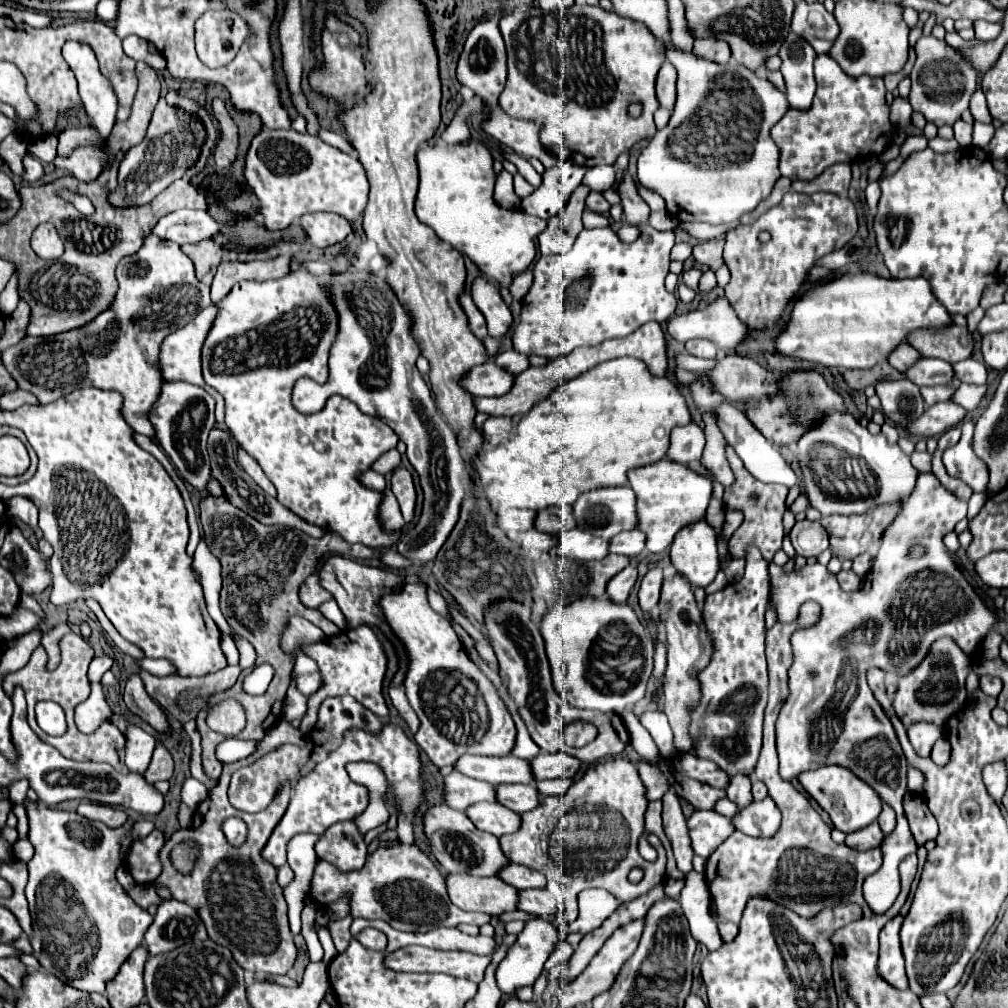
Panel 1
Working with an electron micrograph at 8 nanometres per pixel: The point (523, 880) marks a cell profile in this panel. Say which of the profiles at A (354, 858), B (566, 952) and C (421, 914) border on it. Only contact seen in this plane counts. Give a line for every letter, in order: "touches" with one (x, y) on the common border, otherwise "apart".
A: apart
B: apart
C: apart

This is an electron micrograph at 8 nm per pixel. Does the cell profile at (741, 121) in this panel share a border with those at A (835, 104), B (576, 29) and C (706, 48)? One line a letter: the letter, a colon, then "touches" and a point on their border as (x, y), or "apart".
A: touches (775, 143)
B: touches (665, 50)
C: touches (709, 60)

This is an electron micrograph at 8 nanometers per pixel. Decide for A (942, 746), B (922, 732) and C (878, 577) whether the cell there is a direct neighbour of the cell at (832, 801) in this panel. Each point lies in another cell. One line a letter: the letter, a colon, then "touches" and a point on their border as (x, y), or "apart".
A: apart
B: apart
C: touches (851, 772)

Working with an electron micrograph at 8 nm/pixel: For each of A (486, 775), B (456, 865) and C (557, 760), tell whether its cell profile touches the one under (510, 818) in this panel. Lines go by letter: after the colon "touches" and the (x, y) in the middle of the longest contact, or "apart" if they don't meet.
A: apart
B: touches (478, 828)
C: apart

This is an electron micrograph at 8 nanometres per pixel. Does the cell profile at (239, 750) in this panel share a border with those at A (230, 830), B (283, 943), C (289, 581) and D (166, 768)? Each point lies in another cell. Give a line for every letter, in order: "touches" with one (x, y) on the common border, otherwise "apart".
A: apart
B: touches (242, 758)
C: touches (247, 739)
D: apart

